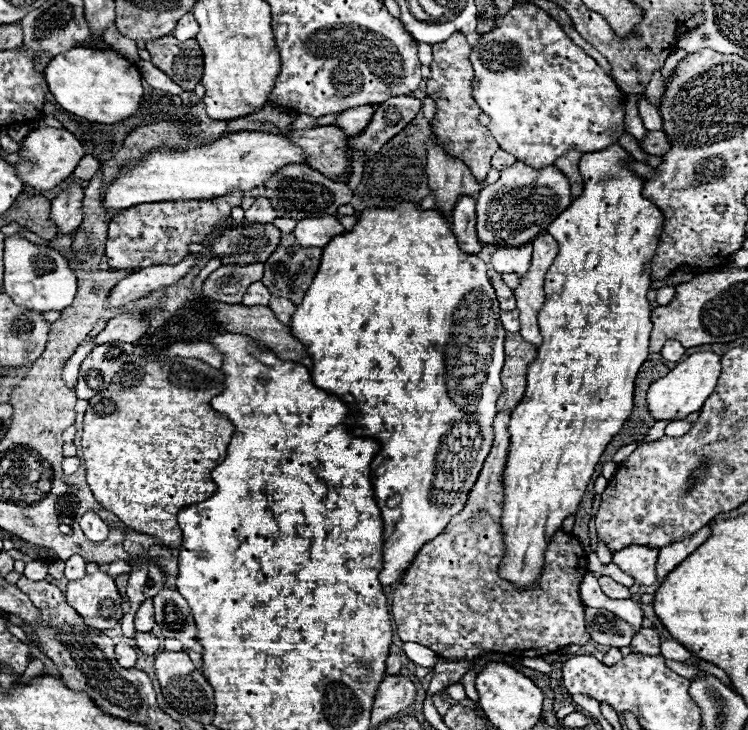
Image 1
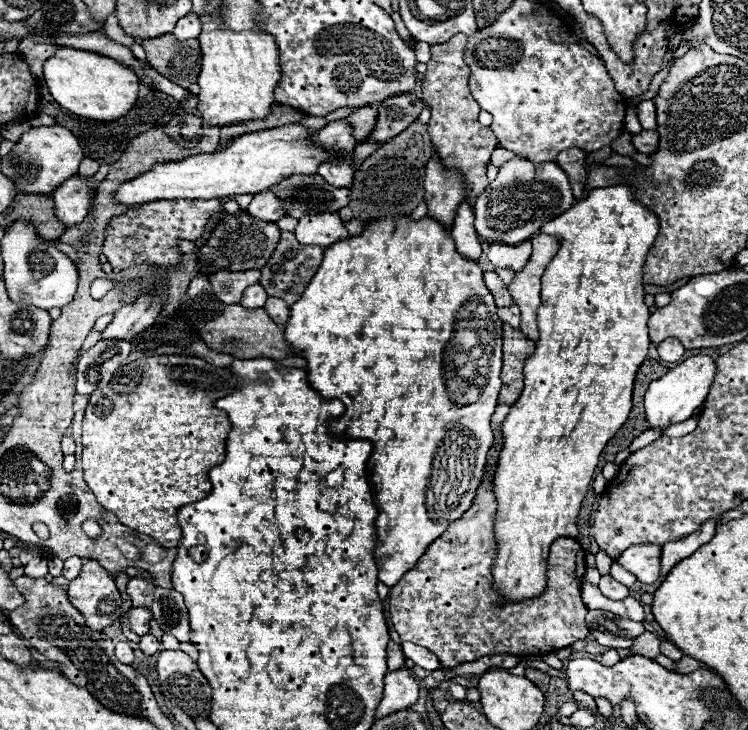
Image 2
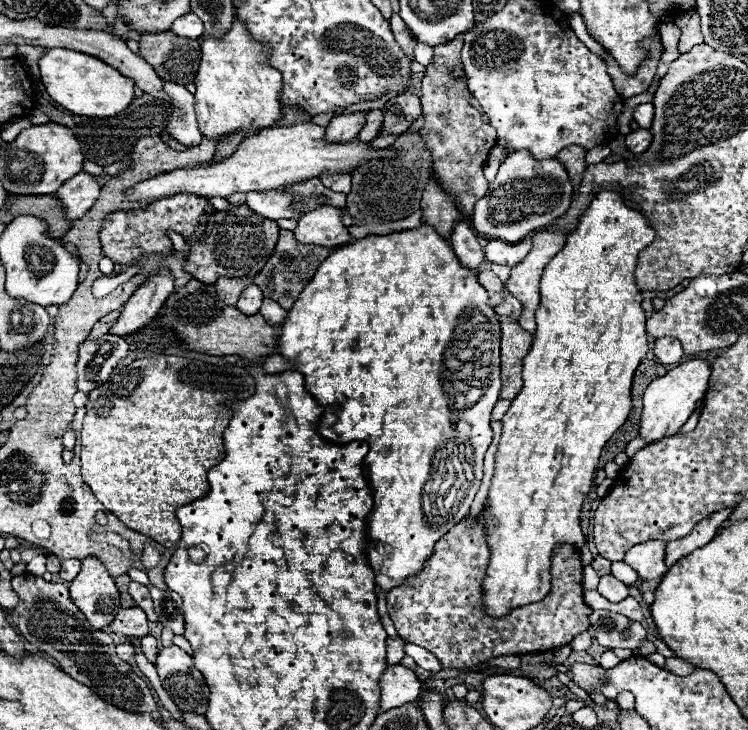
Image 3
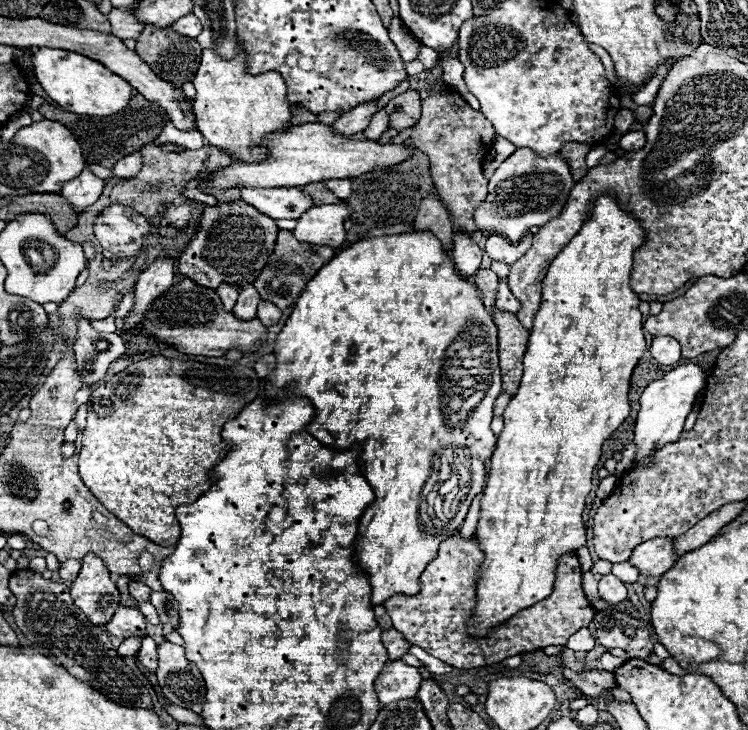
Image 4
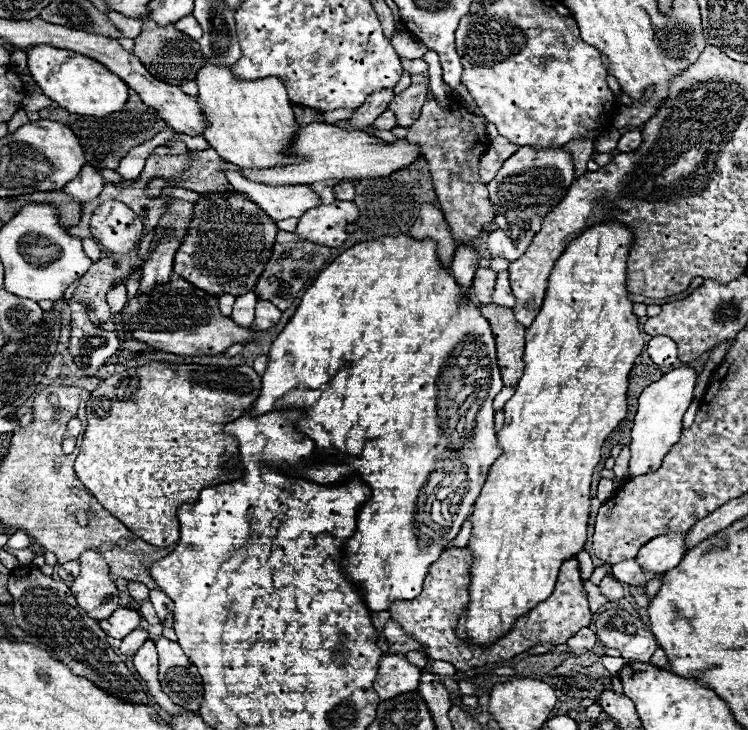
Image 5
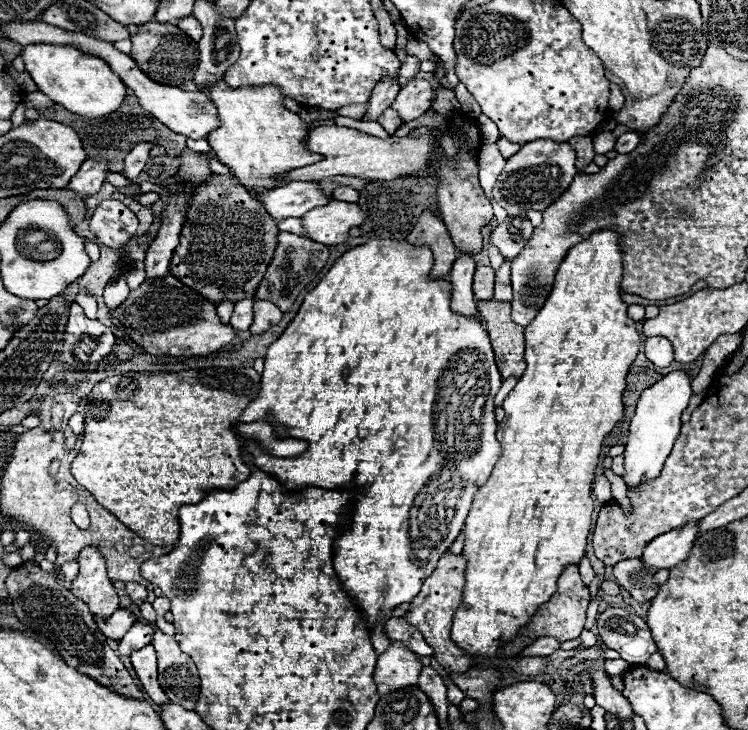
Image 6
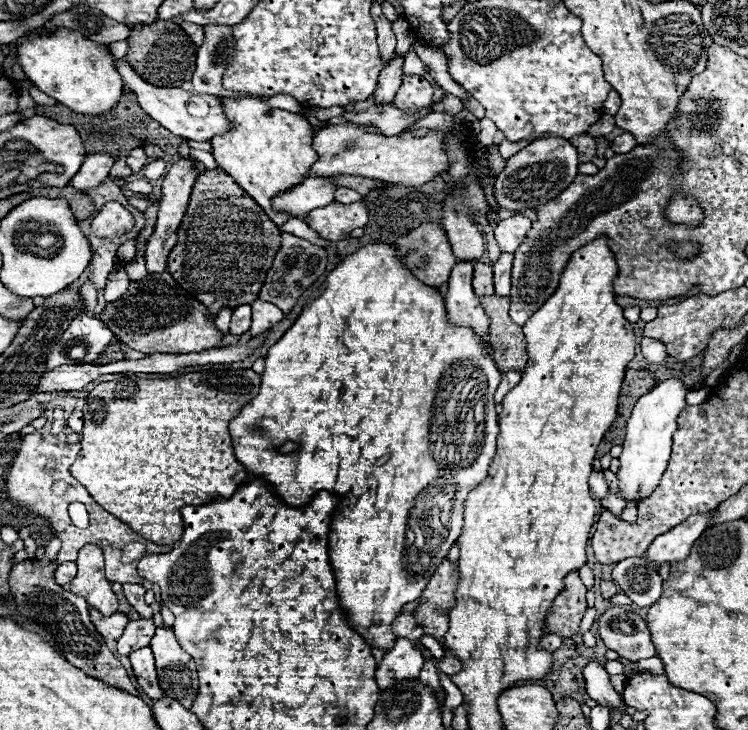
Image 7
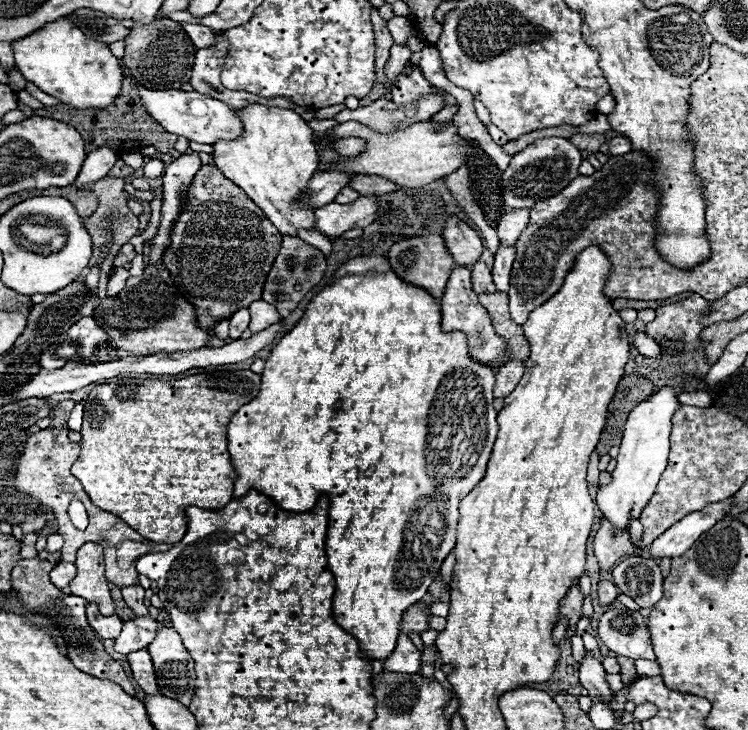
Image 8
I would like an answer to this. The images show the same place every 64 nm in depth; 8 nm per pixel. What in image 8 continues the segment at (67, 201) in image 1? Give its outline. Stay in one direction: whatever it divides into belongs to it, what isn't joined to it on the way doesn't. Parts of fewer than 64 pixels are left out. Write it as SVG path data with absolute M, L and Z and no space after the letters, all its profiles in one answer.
M106 146L102 150L88 152L88 156L86 156L86 160L82 164L82 170L76 176L74 184L86 188L86 186L98 182L100 178L108 176L108 172L110 172L110 168L114 166L116 160L118 160L118 154L114 150L108 150Z

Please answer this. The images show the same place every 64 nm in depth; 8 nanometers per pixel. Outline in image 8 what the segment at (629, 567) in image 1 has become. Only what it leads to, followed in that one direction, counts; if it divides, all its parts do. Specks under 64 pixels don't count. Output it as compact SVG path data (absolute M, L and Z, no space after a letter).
M732 498L718 502L716 506L708 506L708 510L698 510L684 516L684 520L676 522L676 526L670 526L652 542L652 558L680 558L684 552L690 550L700 534L710 530L728 512L728 506L732 506Z

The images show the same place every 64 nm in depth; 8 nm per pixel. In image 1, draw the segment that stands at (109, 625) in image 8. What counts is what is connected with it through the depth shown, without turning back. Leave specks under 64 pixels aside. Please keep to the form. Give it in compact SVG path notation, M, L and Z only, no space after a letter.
M150 598L144 600L142 606L138 608L134 624L136 624L136 630L144 630L144 632L150 632L154 628L154 624L156 624L156 620L154 620L154 604L152 604Z

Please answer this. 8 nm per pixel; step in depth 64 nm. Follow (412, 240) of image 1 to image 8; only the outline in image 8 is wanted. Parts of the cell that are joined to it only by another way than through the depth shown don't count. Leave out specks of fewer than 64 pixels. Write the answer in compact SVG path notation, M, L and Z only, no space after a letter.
M368 252L364 256L356 256L344 262L344 266L340 266L340 270L332 276L332 284L324 286L310 300L300 322L270 352L270 358L266 360L266 368L262 372L262 388L258 396L252 402L244 404L228 424L228 452L238 472L238 480L234 482L236 498L240 494L246 494L250 488L256 488L262 494L270 496L274 502L278 502L280 508L290 512L308 512L314 508L320 496L330 498L326 556L328 556L328 566L336 578L336 592L332 604L334 618L344 630L356 636L356 640L362 644L360 648L362 656L370 660L376 658L384 660L392 654L396 646L396 638L400 634L398 626L404 610L426 596L426 590L434 582L436 572L440 572L444 558L454 548L456 526L460 520L458 504L484 478L486 464L490 460L494 440L498 436L498 424L496 424L498 412L492 406L494 384L496 384L496 368L480 364L470 358L466 334L460 330L456 332L442 330L442 310L438 298L432 298L424 288L408 284L402 278L398 278L386 254Z

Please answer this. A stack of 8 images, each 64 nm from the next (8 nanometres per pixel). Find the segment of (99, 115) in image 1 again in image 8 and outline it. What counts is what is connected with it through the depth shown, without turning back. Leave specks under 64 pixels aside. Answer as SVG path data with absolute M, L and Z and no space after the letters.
M68 18L56 20L44 26L44 30L16 40L12 48L14 64L22 72L22 76L28 82L36 84L42 92L58 98L62 104L72 104L78 110L106 108L120 96L120 60L112 56L108 46L104 46L102 42L92 42L82 34L82 30L76 30L76 26L68 22Z

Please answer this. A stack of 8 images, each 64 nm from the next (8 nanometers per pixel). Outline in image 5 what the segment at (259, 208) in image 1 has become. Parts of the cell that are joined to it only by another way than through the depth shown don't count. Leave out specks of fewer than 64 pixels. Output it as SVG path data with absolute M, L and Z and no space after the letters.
M224 170L230 184L236 192L244 194L248 200L260 206L270 218L284 220L284 218L300 218L306 210L320 204L320 198L308 190L306 184L296 186L264 186L248 182L246 178L240 178L236 170Z

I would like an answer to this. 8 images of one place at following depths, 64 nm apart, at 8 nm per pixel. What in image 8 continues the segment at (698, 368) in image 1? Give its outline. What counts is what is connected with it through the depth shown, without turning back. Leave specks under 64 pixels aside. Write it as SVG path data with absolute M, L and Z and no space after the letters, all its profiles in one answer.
M672 386L660 388L650 398L642 400L628 416L624 426L624 438L620 444L618 466L612 472L612 484L600 486L596 494L596 504L600 512L616 526L628 528L630 518L640 518L640 510L652 498L662 472L666 470L668 454L670 454L670 432L672 432L672 416L680 408L678 392Z

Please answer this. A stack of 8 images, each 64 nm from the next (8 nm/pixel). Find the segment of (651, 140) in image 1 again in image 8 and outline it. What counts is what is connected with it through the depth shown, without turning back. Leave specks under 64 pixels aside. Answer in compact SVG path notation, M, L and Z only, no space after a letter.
M618 136L618 138L610 140L608 150L610 150L610 154L612 154L612 156L622 156L622 154L626 154L626 152L630 152L630 150L632 150L632 144L630 144L630 140L628 140L628 138Z

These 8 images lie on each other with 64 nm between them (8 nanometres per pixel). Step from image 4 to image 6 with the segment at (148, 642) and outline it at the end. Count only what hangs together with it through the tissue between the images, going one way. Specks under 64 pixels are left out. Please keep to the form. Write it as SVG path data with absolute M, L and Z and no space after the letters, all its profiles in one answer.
M152 644L136 650L132 656L132 666L142 682L142 686L146 688L148 696L156 702L156 704L168 704L168 696L162 692L160 684L158 684L158 672L156 672L156 650Z

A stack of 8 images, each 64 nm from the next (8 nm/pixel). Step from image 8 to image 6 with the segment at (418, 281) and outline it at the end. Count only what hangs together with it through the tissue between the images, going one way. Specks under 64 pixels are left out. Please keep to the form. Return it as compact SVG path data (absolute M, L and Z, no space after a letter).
M424 210L420 214L416 226L406 236L406 240L414 246L430 246L434 252L434 268L430 276L446 276L452 268L452 262L456 260L456 248L454 242L446 230L446 224L442 218L438 218L436 212Z

